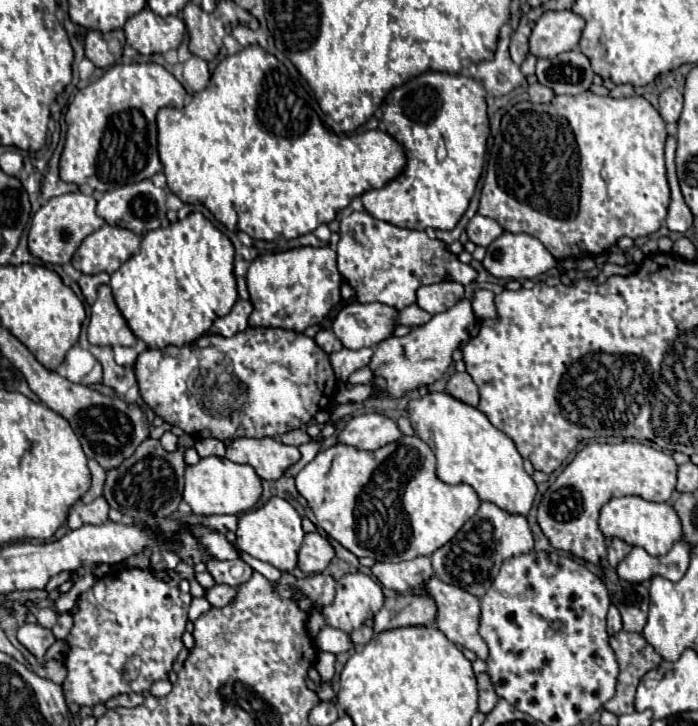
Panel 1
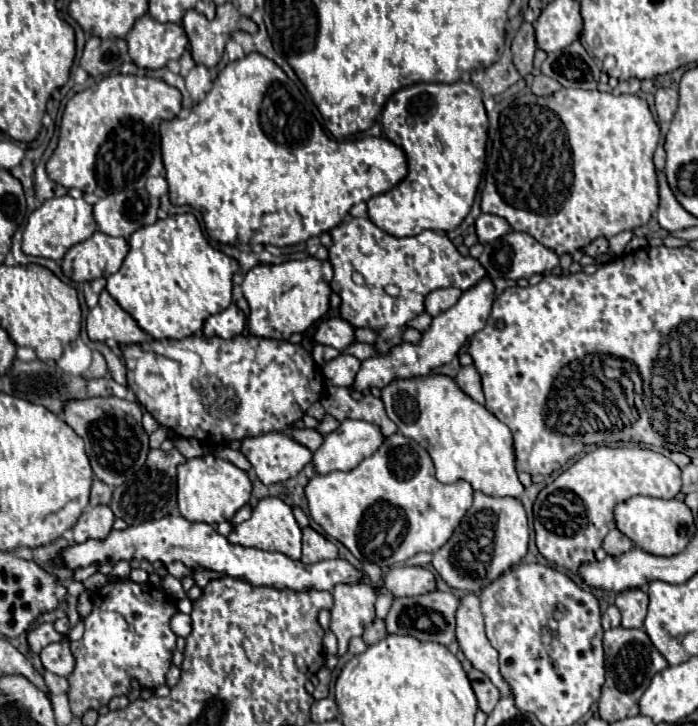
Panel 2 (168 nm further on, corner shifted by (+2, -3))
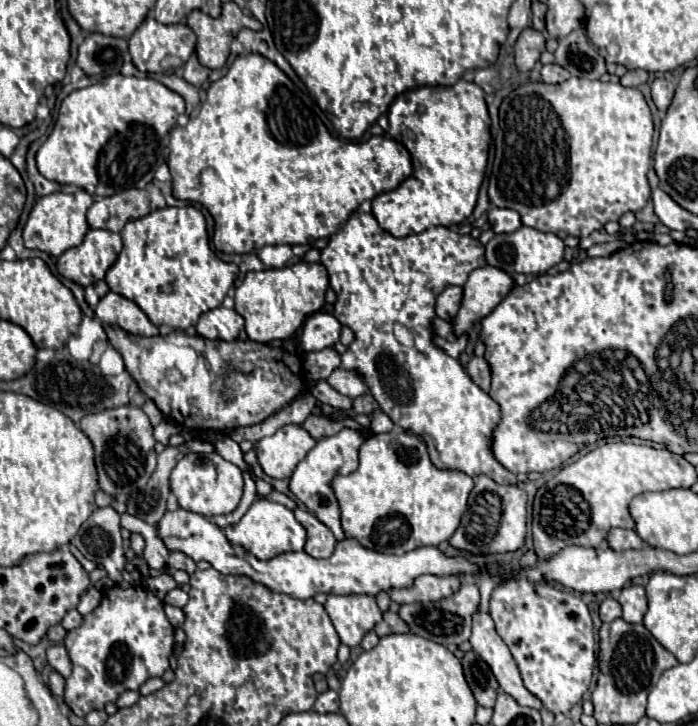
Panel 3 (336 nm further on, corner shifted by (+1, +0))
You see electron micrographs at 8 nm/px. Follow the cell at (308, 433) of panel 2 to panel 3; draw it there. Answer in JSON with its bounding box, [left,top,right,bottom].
[302,414,370,440]

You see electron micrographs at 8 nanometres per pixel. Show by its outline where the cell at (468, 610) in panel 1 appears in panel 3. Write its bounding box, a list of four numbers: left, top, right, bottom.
[470,610,542,710]

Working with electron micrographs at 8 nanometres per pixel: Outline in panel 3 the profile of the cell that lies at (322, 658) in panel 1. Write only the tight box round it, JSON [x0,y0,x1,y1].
[324,596,382,648]

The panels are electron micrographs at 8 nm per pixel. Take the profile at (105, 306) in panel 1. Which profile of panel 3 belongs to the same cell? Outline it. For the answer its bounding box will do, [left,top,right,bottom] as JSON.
[96,292,160,336]

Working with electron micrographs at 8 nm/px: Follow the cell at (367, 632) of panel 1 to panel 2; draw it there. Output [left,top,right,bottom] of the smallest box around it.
[363,621,387,645]

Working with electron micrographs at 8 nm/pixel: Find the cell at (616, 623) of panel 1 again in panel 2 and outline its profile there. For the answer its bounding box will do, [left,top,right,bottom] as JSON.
[603,605,621,629]

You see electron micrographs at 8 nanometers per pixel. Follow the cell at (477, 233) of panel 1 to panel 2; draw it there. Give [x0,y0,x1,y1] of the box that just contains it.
[475,215,509,243]

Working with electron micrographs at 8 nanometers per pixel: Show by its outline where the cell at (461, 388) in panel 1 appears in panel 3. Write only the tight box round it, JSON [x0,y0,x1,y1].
[468,356,492,392]

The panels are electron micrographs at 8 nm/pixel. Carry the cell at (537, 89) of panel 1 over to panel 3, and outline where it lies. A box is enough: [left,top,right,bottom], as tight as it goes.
[540,64,570,84]

